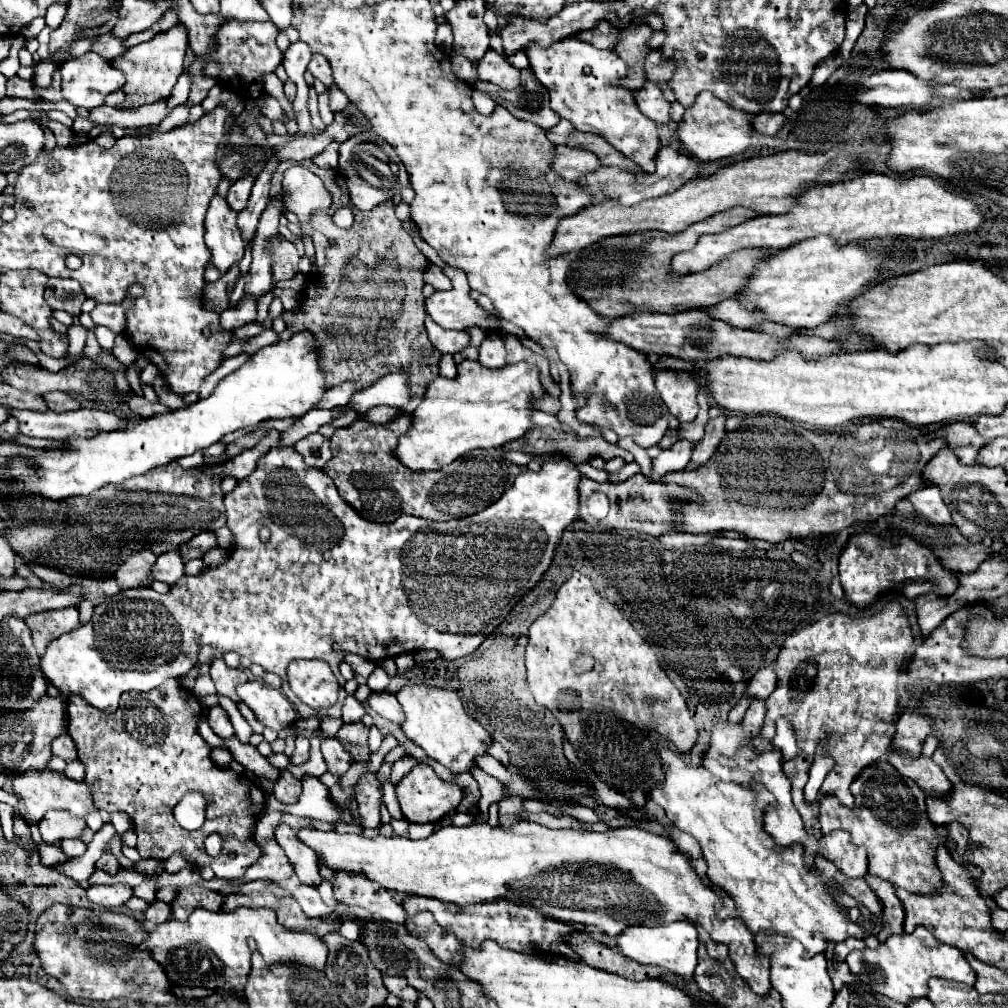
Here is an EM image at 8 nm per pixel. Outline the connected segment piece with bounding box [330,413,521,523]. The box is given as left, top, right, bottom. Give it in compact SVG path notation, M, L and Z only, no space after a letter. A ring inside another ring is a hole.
M403 413L383 425L371 423L369 419L361 417L349 427L335 429L330 438L331 451L337 453L337 459L357 457L357 465L351 459L341 459L341 483L337 483L337 491L343 501L347 501L367 521L391 523L401 513L433 521L473 515L497 501L511 487L515 475L521 471L521 467L515 467L503 457L501 449L469 451L465 457L459 457L439 471L407 469L405 465L401 465L401 461L397 461L393 451L397 449L399 437L409 431L411 423L413 419L409 413ZM437 497L441 497L443 501L437 501ZM387 501L399 501L399 511L387 511L387 507L383 507L383 503L387 505Z

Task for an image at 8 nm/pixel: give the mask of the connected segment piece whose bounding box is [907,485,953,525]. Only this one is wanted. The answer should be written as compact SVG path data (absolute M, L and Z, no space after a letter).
M929 485L921 491L915 491L907 497L917 513L921 513L925 519L929 519L935 525L951 525L951 513L947 509L947 503L941 499L941 489L935 485Z

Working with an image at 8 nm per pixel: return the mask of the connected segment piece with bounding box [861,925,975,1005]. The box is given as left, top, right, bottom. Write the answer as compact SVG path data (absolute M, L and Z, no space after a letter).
M915 927L913 933L903 935L889 935L885 943L881 943L877 949L865 947L863 961L867 961L869 969L879 973L881 979L875 983L869 983L875 993L881 993L897 1003L909 1003L913 997L925 997L927 993L927 981L929 977L941 977L949 981L959 981L965 985L973 985L975 973L965 961L963 953L957 947L945 945L937 941L925 927Z

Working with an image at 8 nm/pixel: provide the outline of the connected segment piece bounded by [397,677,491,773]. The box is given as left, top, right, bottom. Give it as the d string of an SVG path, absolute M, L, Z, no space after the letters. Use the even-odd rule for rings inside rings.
M423 677L419 681L405 685L397 693L397 699L405 711L405 721L401 723L403 733L411 741L415 741L431 759L439 761L453 773L469 771L469 767L475 765L475 757L485 755L491 735L481 727L479 721L475 721L465 711L463 703L455 691L437 687L429 679Z

